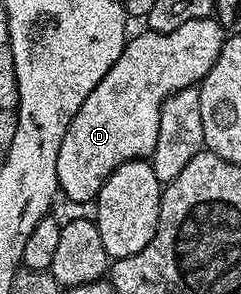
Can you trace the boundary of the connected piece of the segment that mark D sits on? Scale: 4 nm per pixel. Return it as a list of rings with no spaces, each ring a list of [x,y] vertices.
[[[214,16],[189,20],[168,34],[149,29],[142,33],[136,38],[135,35],[128,37],[121,56],[117,56],[113,68],[101,76],[101,84],[85,96],[85,104],[77,108],[77,116],[73,116],[65,140],[61,140],[61,152],[57,152],[57,180],[64,198],[94,202],[107,177],[121,168],[121,164],[150,159],[153,148],[157,148],[157,128],[161,124],[161,108],[167,103],[167,97],[182,89],[198,87],[209,68],[213,68],[225,41],[223,26]]]

